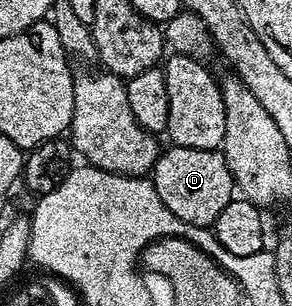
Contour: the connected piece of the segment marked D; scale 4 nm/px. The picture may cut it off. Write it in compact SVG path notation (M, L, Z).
M169 146L158 155L151 173L151 179L159 198L163 198L163 206L175 214L175 218L183 218L191 226L209 228L219 218L223 206L235 198L233 175L225 161L225 153L221 150L191 150Z

